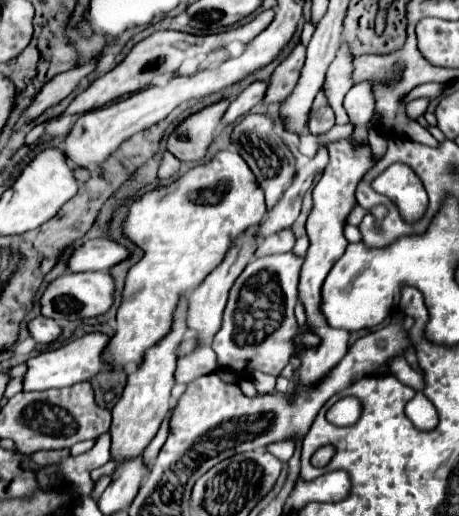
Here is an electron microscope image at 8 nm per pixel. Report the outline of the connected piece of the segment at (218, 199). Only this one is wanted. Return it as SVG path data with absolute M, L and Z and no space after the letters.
M231 150L217 152L213 160L195 166L171 186L145 192L137 200L133 200L129 206L129 214L123 220L123 230L133 244L145 250L145 254L127 274L123 302L117 310L117 332L113 334L103 352L103 362L107 364L107 368L123 370L127 364L139 366L143 362L145 350L161 342L171 332L173 314L181 296L197 288L207 278L207 274L211 274L223 262L233 240L241 236L245 230L255 228L265 218L265 214L267 206L263 190L259 188L245 160Z

